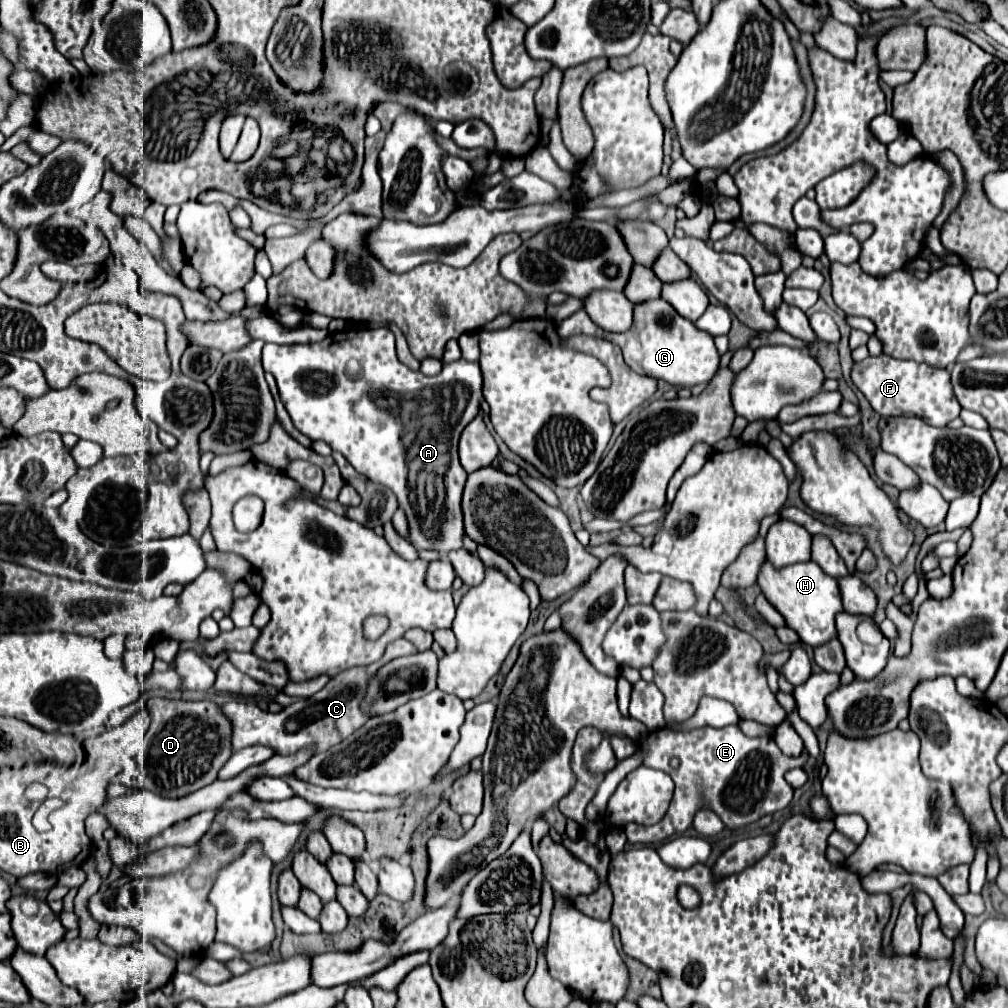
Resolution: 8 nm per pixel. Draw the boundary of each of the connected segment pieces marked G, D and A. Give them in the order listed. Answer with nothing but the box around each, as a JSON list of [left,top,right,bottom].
[[556,299,720,387],[114,697,232,797],[262,329,482,553]]

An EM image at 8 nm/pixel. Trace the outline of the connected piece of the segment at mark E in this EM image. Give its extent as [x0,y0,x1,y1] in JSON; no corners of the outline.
[624,725,808,843]

